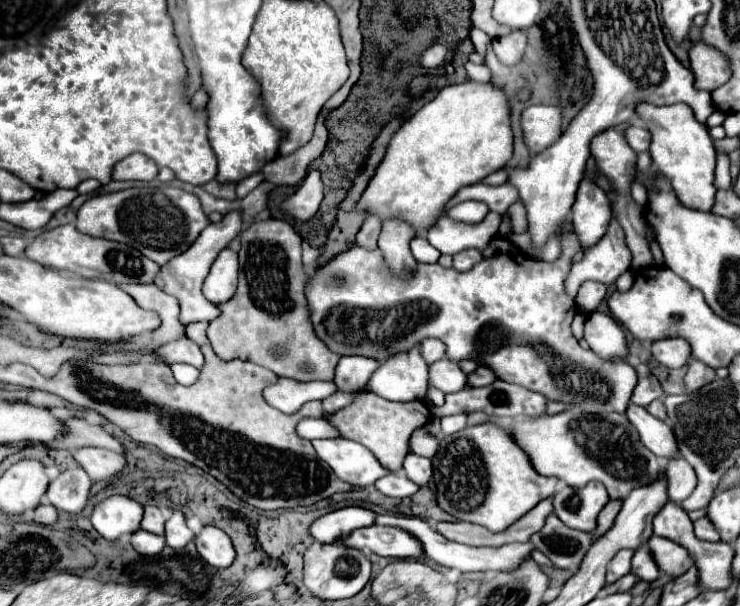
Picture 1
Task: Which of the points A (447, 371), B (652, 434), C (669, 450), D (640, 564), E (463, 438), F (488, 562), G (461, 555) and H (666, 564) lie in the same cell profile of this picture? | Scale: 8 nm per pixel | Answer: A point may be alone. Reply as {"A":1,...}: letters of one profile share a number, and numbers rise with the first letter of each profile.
{"A":1,"B":2,"C":2,"D":3,"E":4,"F":5,"G":5,"H":6}

